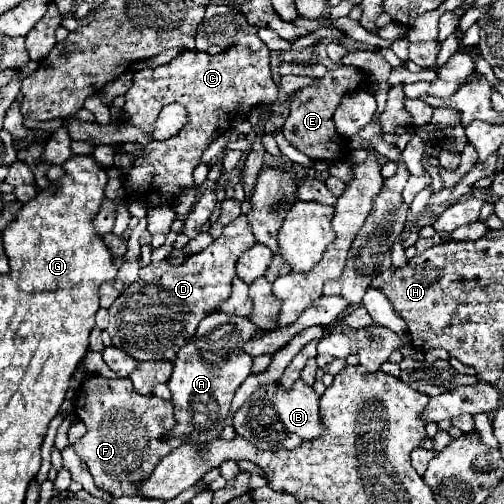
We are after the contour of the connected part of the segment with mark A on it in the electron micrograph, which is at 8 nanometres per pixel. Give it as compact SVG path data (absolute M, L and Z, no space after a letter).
M213 311L199 323L193 339L181 347L179 359L173 363L171 379L167 381L173 395L177 425L163 441L183 437L189 445L205 445L221 437L233 395L251 373L253 357L245 353L243 345L255 331L257 327L249 319L223 311Z

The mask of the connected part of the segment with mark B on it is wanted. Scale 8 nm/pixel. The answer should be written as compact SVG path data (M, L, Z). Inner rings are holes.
M301 379L295 381L293 389L289 393L279 391L275 383L267 387L259 387L243 407L233 417L233 427L237 435L243 435L249 443L253 443L259 449L279 451L279 449L295 449L299 443L321 437L327 427L319 417L319 395L313 387L305 385Z

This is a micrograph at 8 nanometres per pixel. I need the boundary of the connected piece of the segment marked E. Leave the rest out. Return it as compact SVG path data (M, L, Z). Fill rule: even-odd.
M341 65L337 69L329 69L319 79L319 83L297 89L291 99L289 117L285 119L285 125L283 125L283 135L287 137L287 141L291 141L293 147L299 149L301 153L305 153L311 161L335 163L335 161L347 159L349 143L345 137L341 137L337 133L335 123L333 123L333 113L339 107L345 93L365 87L365 77L369 77L369 75L363 73L361 69L357 69L353 65ZM361 77L363 77L363 81L361 81Z

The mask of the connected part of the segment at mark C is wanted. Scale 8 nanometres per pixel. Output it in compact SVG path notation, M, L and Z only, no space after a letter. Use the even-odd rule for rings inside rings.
M247 35L217 55L193 49L183 51L167 65L137 71L129 91L125 93L123 121L149 135L161 107L181 103L187 109L187 123L183 131L165 141L133 143L143 151L143 157L135 157L133 167L123 173L123 201L139 201L145 207L173 205L185 189L199 191L201 187L193 181L193 169L201 163L201 155L211 145L211 137L233 131L235 125L241 125L247 119L253 107L275 101L277 85L271 79L269 49L257 35Z

